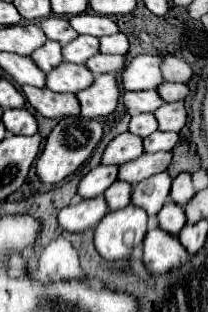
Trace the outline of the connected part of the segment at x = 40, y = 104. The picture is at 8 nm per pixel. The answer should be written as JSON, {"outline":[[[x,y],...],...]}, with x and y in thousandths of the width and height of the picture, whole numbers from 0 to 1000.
{"outline":[[[111,272],[111,298],[120,298],[130,324],[168,343],[168,356],[197,362],[207,375],[284,381],[284,375],[380,369],[370,311],[351,298],[264,298],[226,279],[178,285],[149,272]]]}

